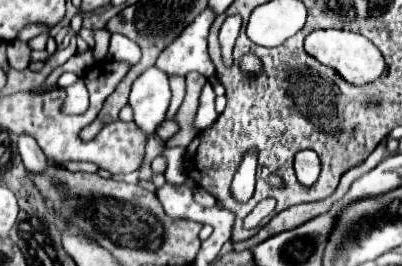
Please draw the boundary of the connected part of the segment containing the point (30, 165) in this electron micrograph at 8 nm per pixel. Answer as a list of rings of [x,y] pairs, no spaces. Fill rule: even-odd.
[[[21,134],[17,140],[17,146],[19,146],[19,154],[23,158],[23,164],[29,172],[43,172],[45,170],[47,158],[45,158],[43,150],[39,148],[39,144],[33,136]]]

